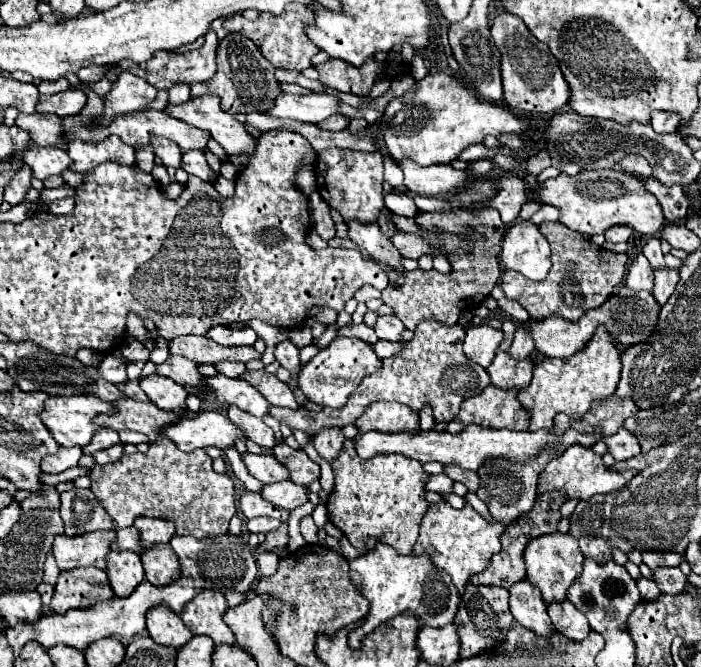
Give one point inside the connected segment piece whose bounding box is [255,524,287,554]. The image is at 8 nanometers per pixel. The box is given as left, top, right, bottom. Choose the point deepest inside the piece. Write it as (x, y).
(278, 538)

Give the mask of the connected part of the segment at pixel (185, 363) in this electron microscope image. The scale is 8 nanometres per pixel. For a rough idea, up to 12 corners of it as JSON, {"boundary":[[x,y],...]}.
{"boundary":[[169,356],[157,374],[183,386],[203,384],[199,364]]}

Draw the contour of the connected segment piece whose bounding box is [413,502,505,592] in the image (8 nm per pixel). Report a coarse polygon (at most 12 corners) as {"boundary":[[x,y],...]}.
{"boundary":[[431,504],[413,552],[459,592],[501,550],[499,522]]}

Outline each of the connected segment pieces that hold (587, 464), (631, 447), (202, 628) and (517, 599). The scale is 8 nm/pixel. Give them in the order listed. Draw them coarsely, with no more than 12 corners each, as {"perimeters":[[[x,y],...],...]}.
{"perimeters":[[[571,444],[539,474],[537,498],[609,494],[633,470],[609,470],[601,456]],[[625,428],[603,438],[615,460],[641,452],[637,438]],[[201,590],[185,604],[191,634],[215,644],[235,644],[223,622],[227,600],[221,590]],[[521,580],[509,588],[513,618],[537,636],[553,636],[541,594]]]}

